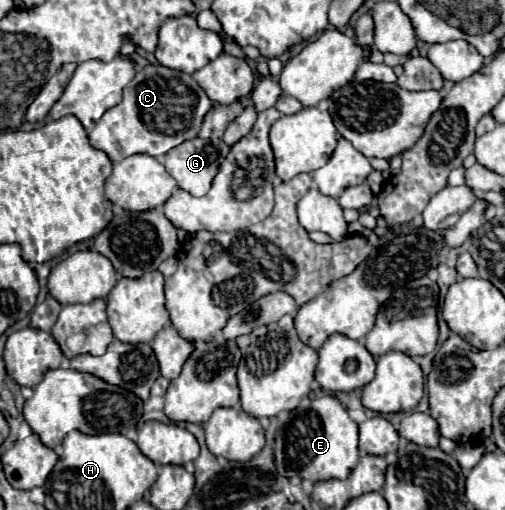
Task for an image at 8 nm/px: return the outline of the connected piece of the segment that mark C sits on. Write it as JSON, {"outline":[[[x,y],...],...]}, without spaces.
{"outline":[[[148,64],[124,88],[122,102],[104,112],[88,138],[90,144],[106,152],[112,162],[120,162],[132,154],[164,156],[184,140],[196,138],[200,120],[208,108],[212,108],[212,102],[190,74]]]}

